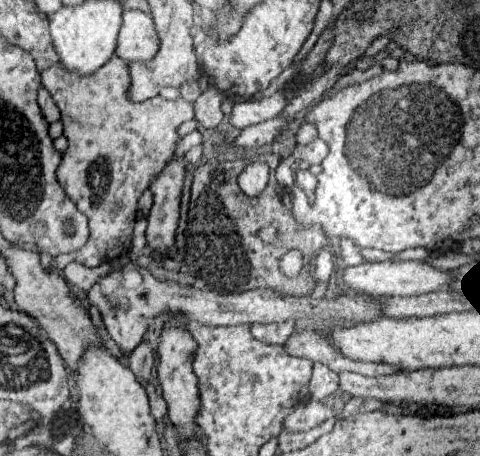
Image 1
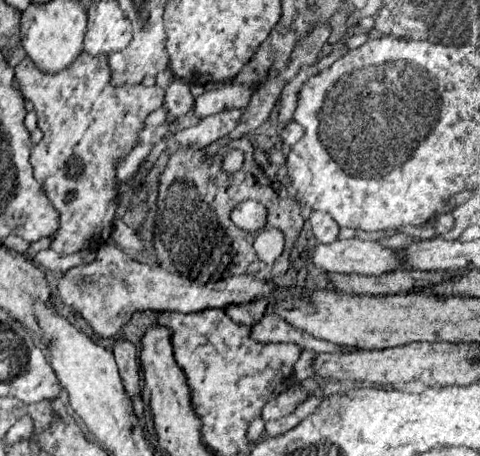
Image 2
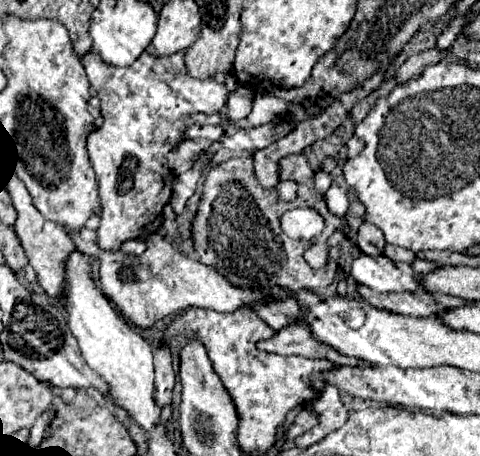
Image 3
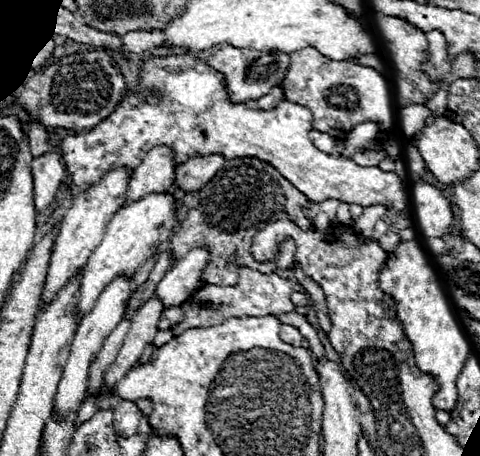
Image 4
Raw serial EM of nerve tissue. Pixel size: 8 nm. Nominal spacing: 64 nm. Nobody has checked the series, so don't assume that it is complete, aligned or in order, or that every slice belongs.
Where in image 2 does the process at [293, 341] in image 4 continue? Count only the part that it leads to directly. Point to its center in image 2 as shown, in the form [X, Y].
[291, 135]

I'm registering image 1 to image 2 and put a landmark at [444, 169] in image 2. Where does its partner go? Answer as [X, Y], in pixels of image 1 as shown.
[468, 192]

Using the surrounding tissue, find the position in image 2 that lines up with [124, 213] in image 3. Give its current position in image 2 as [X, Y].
[72, 223]

